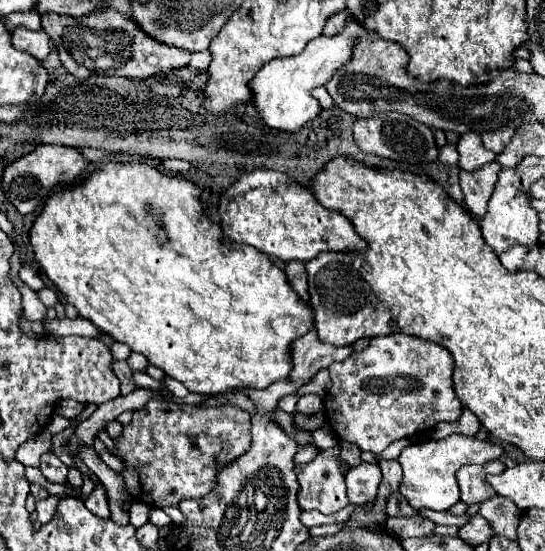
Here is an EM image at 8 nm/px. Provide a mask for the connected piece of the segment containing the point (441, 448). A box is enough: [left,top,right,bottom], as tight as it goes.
[399,434,503,510]

